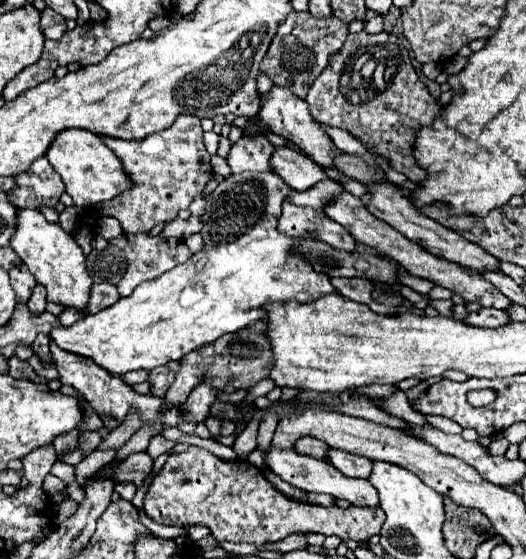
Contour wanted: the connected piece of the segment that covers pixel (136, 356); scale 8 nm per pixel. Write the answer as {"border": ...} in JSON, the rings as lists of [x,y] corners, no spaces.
{"border":[[[244,171],[226,177],[210,195],[206,195],[206,211],[200,217],[200,221],[204,223],[200,231],[204,239],[204,249],[200,253],[192,255],[186,263],[170,269],[158,279],[142,283],[140,287],[136,287],[134,295],[120,297],[120,301],[112,307],[96,315],[86,315],[72,327],[58,327],[50,333],[50,337],[38,335],[34,341],[36,355],[42,361],[50,363],[48,341],[54,339],[60,349],[90,357],[94,363],[108,369],[112,375],[124,375],[134,369],[154,369],[166,365],[168,361],[178,361],[190,351],[204,347],[226,333],[234,333],[258,319],[266,319],[268,313],[264,307],[268,303],[286,303],[294,299],[298,303],[310,303],[324,295],[338,293],[328,273],[314,271],[306,257],[296,253],[300,239],[282,235],[278,231],[278,219],[282,215],[284,201],[292,201],[294,205],[312,205],[316,213],[324,215],[326,205],[330,205],[338,195],[342,195],[342,191],[344,183],[338,179],[324,179],[306,191],[296,191],[288,183],[284,183],[284,179],[274,171]]]}

